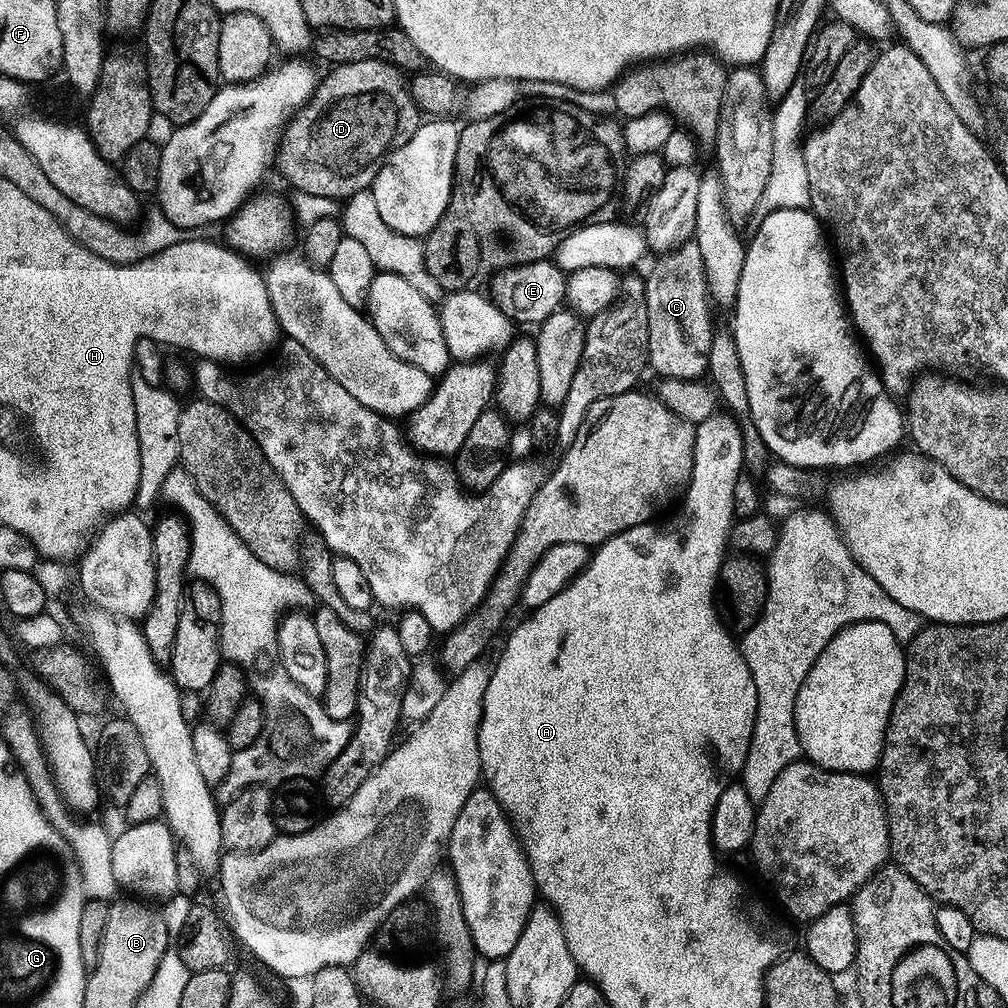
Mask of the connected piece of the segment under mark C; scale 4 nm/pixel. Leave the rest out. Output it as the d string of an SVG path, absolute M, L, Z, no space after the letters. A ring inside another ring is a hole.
M689 242L657 255L655 259L656 265L644 280L649 319L648 364L651 371L657 372L657 377L699 381L708 371L708 351L714 333L702 250Z

